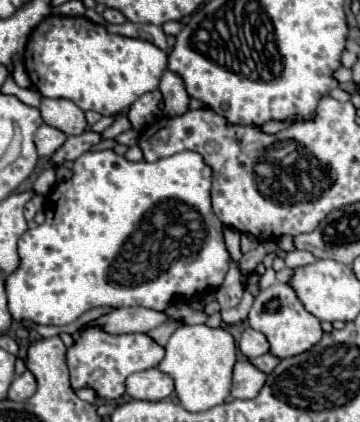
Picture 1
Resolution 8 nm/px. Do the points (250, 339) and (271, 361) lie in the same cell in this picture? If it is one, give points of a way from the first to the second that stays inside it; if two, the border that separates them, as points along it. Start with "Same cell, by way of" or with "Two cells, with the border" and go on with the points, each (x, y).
Two cells, with the border (252, 359), (258, 358), (259, 356), (263, 356), (263, 354), (270, 353)

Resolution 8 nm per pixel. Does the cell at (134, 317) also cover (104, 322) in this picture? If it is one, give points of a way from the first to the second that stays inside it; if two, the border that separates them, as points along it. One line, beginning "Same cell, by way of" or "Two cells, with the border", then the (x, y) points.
Same cell, by way of (119, 317)

